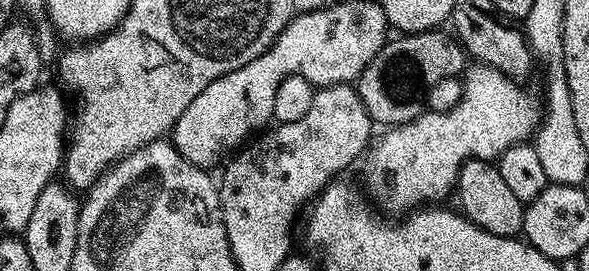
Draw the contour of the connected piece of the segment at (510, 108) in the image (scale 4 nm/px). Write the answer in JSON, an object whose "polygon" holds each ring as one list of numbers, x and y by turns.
{"polygon":[[476,62,463,73,462,79,464,82,464,98,454,110,450,110,449,112,433,112,431,110,425,111,424,115,420,116,416,120,410,121,408,124,398,124,389,127,387,131,385,131,388,133,386,133,381,140,379,137,379,139,377,139,375,143,369,147,362,160,362,165,364,164,364,180,370,187,372,187,373,194,380,199,381,209,379,208,379,211,381,213,392,214,388,212,404,212,400,214,411,214,424,205,439,205,441,202,444,202,444,199,446,199,447,196,451,197,453,195,456,187,456,180,458,177,460,177,460,168,463,167,468,160,487,160,489,162,495,161,502,155,503,152,510,150,510,146,525,143,525,141,527,141,529,137,531,137,540,127,542,119,541,101,539,99,536,101,535,98,532,97,526,89,524,89,524,86,521,86,515,80,511,80,506,74,502,74,499,70,497,70,497,68,492,68,489,66,489,64]]}

